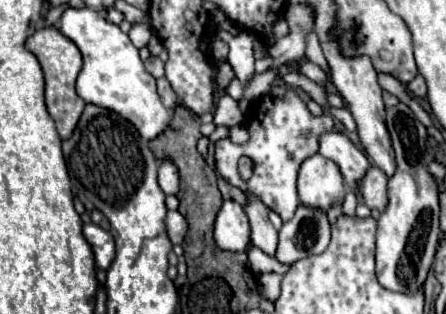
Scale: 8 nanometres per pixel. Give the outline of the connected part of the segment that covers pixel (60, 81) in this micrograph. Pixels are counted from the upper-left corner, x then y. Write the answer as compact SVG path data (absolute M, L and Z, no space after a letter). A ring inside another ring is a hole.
M55 27L49 29L37 29L27 41L25 47L39 59L43 73L45 73L45 103L49 109L49 115L55 119L57 133L61 139L67 139L71 131L75 129L75 123L79 121L79 115L85 107L85 101L75 93L75 79L81 71L83 59L77 51L77 45L71 43L65 35L61 35Z

